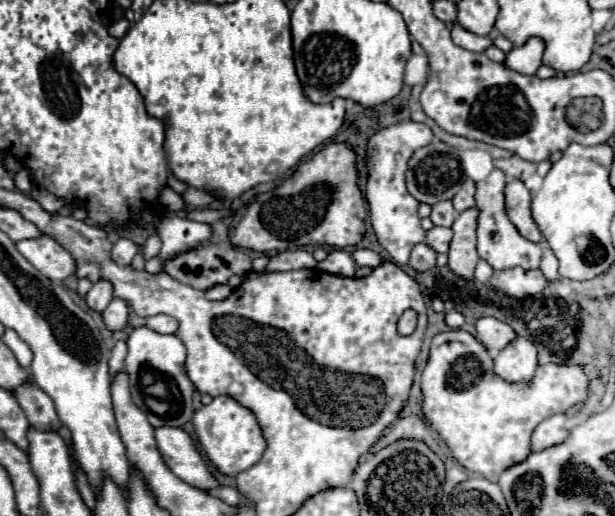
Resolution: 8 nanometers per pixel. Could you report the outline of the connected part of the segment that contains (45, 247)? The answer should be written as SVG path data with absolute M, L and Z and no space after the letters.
M40 236L36 240L20 240L16 244L18 252L46 278L64 280L76 272L74 258L64 252L50 236Z

